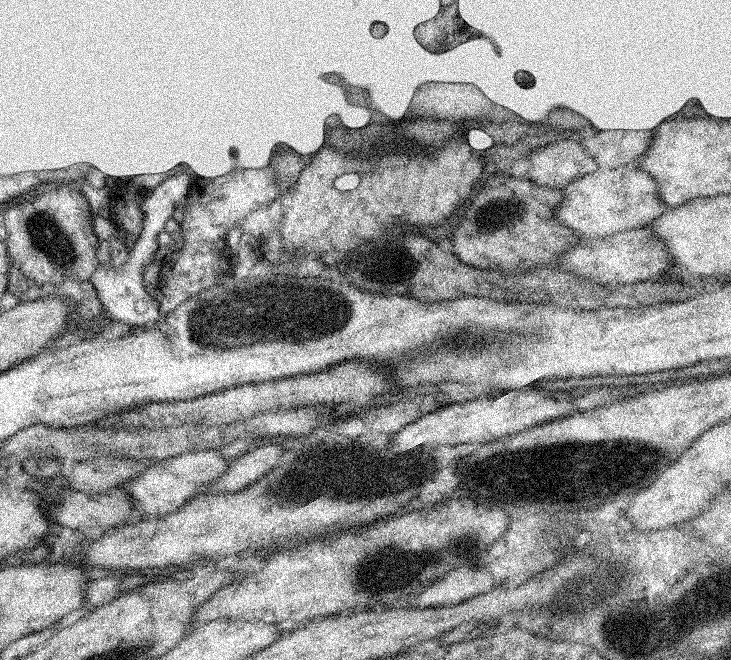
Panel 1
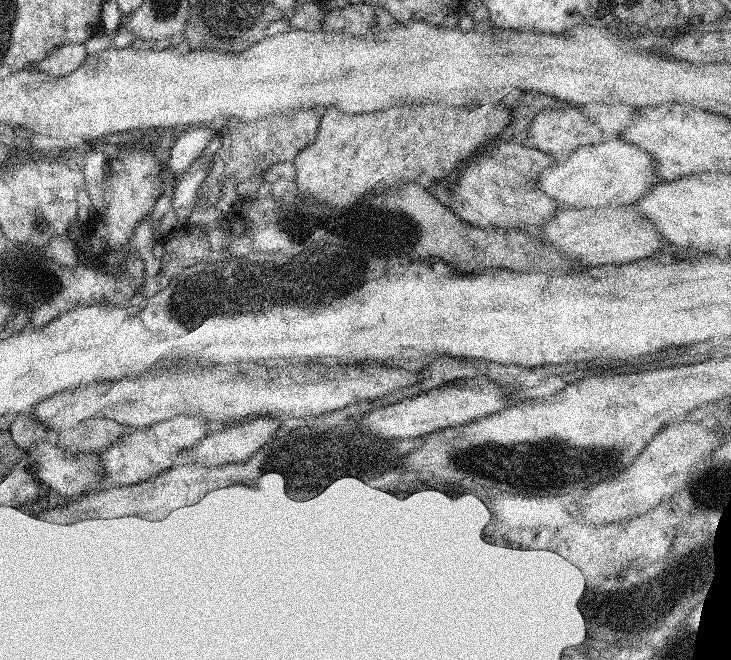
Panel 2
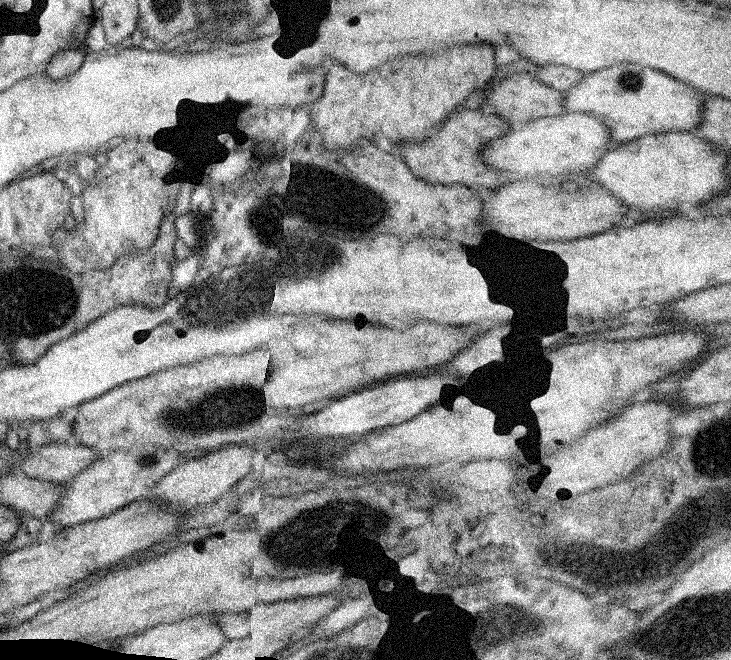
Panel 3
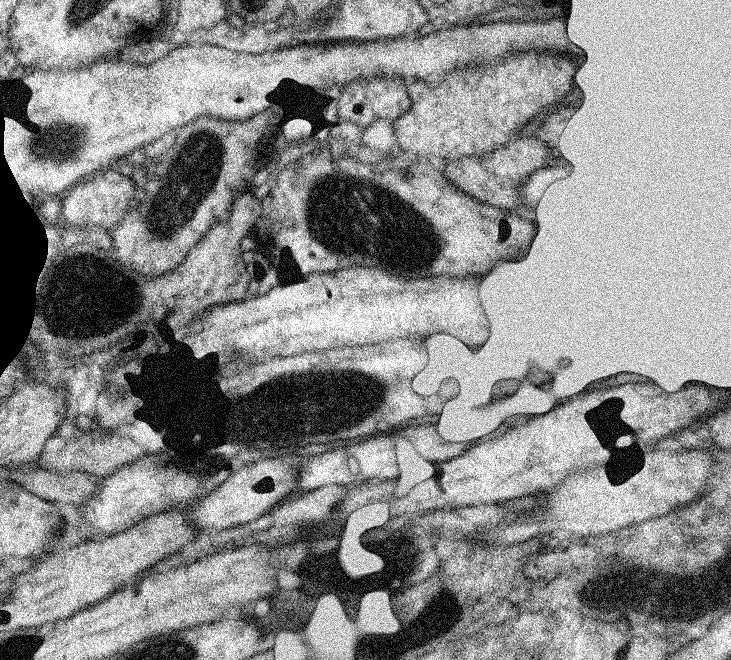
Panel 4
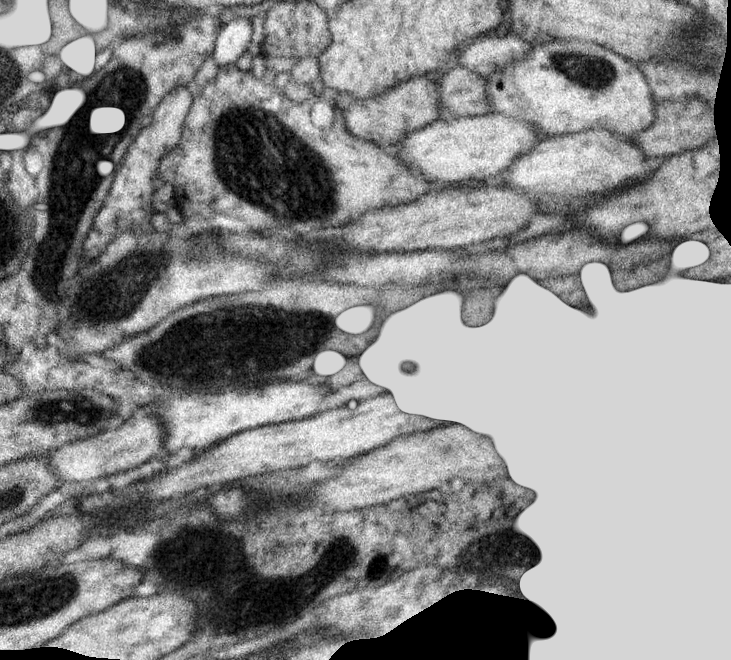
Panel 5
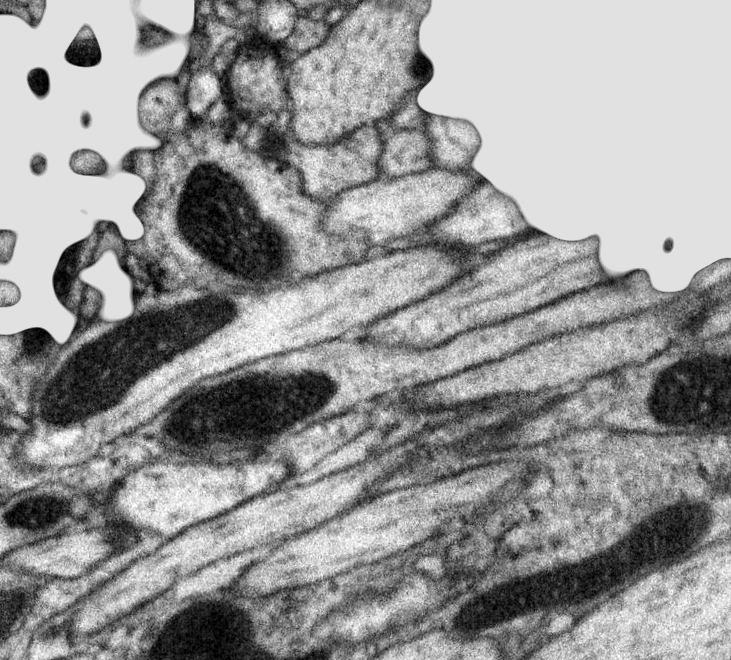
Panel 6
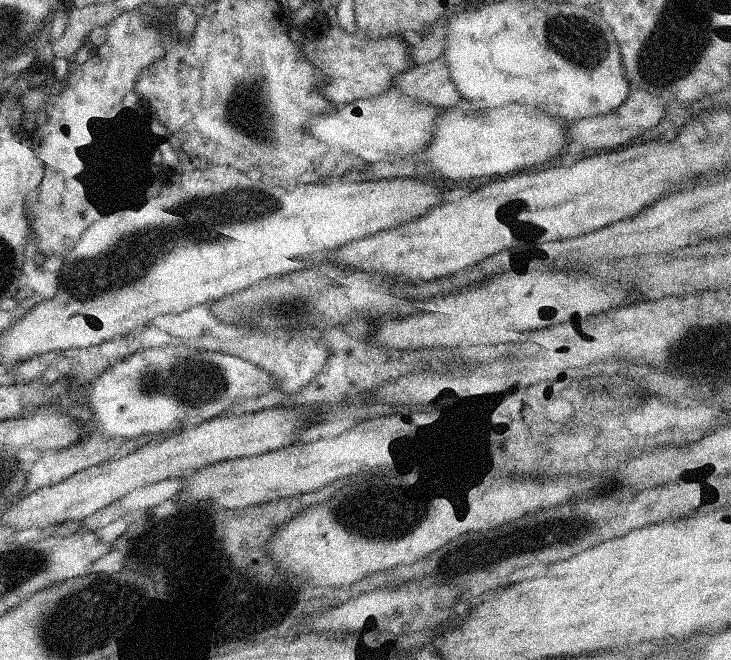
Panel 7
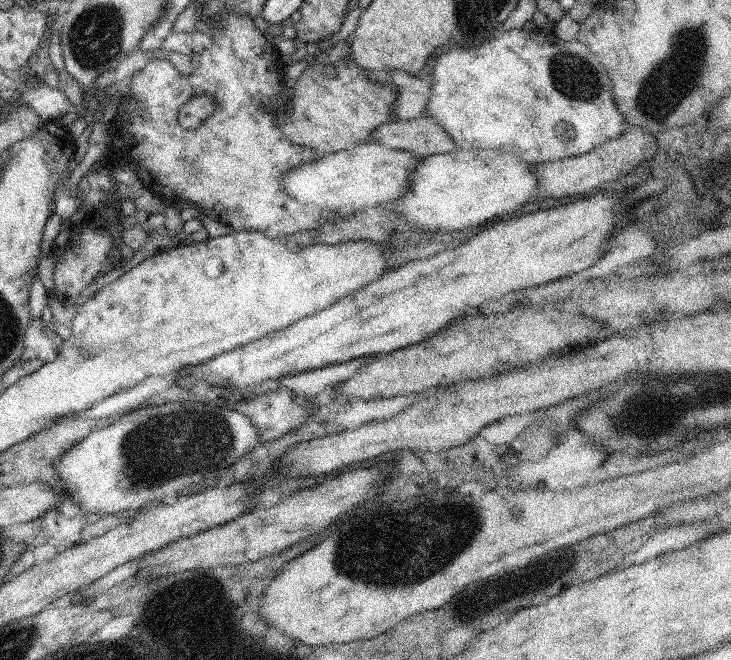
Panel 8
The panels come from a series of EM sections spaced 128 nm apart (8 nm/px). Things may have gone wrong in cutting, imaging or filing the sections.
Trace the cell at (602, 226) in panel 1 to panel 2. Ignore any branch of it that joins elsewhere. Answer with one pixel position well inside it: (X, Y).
(616, 173)

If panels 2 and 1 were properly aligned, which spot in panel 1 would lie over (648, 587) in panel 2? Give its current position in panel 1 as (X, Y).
(655, 595)

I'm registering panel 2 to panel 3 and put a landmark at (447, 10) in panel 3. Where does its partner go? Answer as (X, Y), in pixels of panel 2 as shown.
(450, 43)

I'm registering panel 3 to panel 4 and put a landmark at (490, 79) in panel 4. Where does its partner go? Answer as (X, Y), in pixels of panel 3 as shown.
(412, 41)

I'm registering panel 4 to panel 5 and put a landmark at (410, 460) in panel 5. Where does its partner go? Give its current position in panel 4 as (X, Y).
(502, 503)

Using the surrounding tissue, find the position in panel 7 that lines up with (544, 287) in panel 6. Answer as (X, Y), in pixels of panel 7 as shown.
(573, 229)

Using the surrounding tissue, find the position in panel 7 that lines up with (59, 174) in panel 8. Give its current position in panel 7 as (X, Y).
(43, 93)

